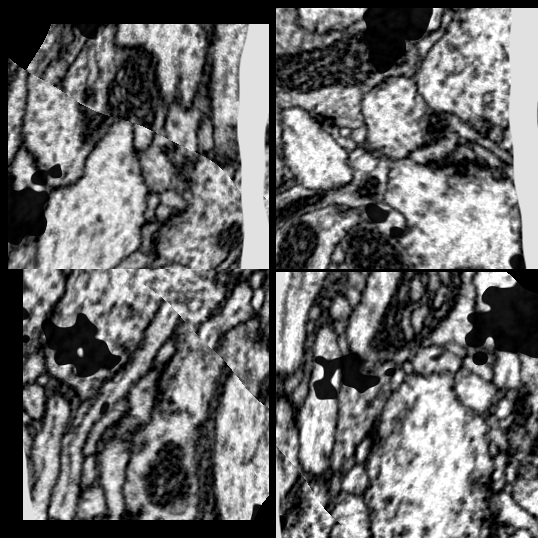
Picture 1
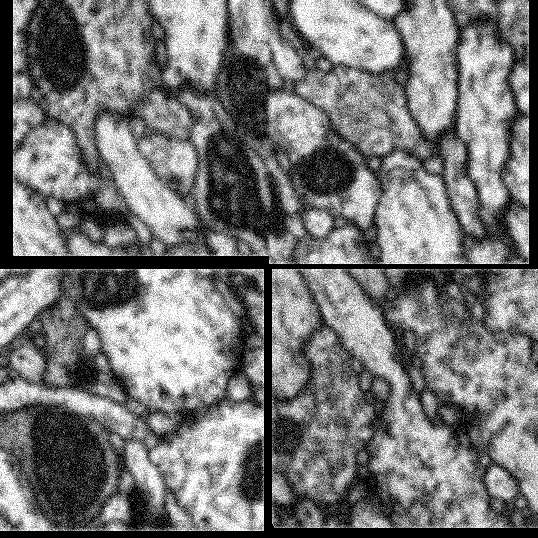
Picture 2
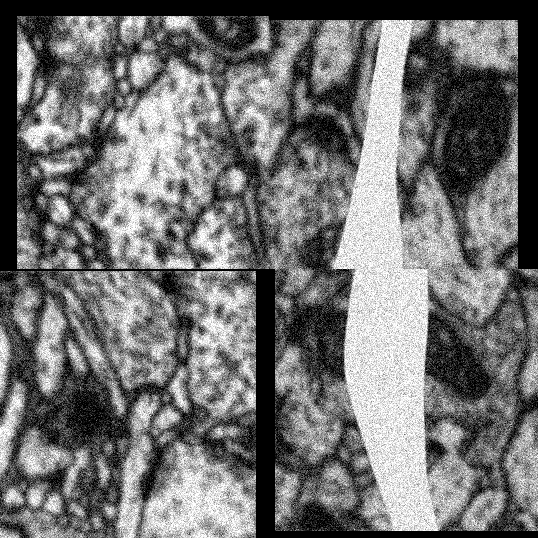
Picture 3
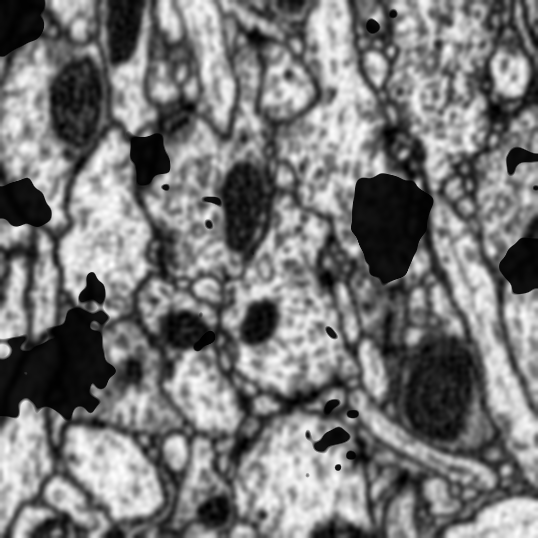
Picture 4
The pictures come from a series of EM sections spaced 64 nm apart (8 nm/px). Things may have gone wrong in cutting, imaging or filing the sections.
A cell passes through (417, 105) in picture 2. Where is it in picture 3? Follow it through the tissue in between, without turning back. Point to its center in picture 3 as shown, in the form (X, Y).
(533, 456)

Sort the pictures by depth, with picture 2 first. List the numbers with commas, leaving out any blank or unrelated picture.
2, 4, 3, 1

